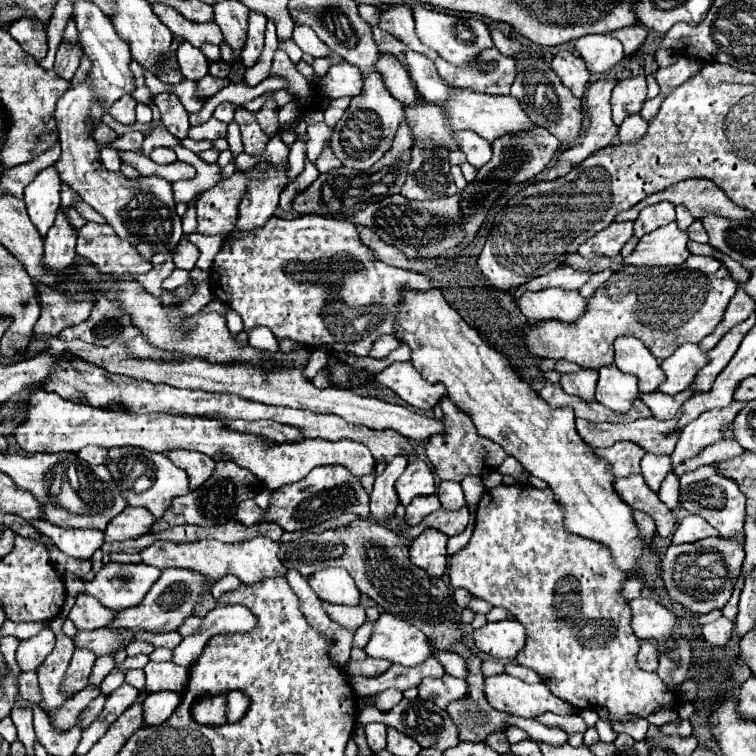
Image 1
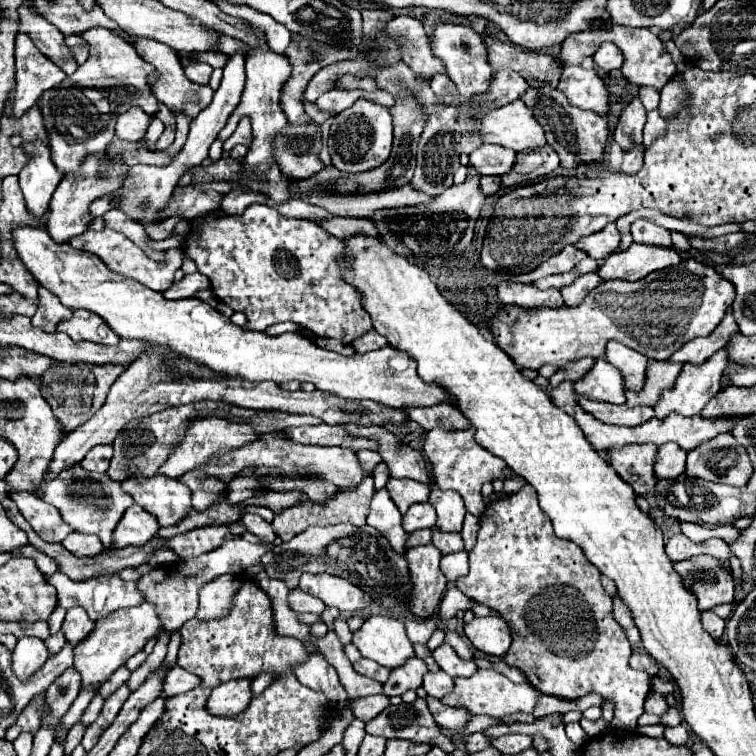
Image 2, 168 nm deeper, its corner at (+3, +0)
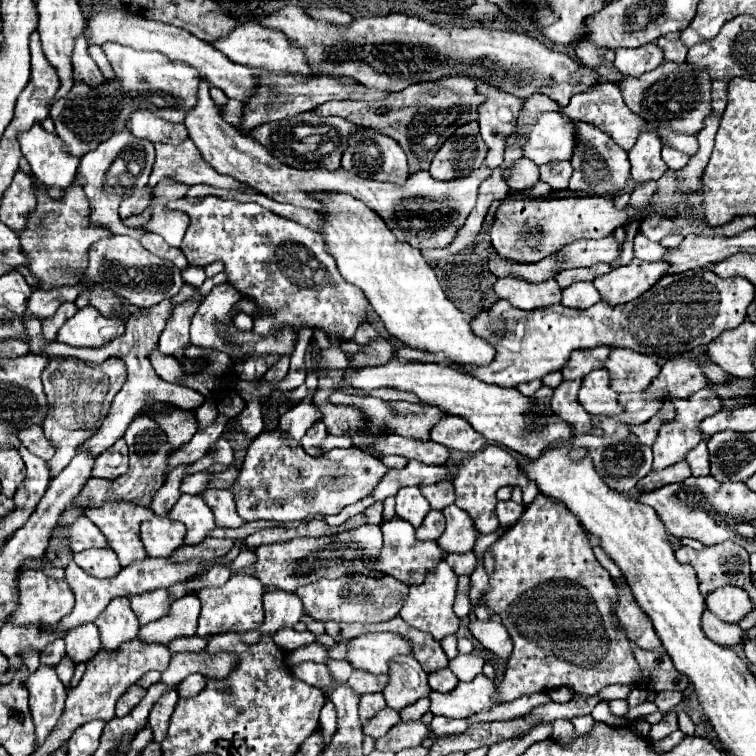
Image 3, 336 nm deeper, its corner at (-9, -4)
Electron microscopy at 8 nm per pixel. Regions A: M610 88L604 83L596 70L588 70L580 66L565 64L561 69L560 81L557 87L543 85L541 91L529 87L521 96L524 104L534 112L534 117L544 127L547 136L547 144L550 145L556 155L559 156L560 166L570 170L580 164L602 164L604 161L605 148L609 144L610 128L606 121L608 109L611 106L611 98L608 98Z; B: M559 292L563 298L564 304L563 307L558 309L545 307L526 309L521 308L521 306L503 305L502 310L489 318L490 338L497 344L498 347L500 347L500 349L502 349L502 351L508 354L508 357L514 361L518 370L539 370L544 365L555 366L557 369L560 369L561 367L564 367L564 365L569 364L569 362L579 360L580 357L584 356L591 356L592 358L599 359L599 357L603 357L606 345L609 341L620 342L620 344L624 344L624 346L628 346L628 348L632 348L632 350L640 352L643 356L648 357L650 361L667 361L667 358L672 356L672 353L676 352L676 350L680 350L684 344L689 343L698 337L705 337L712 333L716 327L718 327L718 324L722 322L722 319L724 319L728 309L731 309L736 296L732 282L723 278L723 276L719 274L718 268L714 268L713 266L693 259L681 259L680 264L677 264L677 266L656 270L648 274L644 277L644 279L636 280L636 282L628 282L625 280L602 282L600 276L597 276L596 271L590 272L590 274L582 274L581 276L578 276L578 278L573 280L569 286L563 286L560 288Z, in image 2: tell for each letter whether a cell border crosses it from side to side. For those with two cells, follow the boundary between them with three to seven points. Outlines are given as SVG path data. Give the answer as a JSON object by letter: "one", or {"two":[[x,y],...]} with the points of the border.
{"A":{"two":[[556,88],[572,104],[582,109],[590,109],[604,117]]},"B":{"two":[[602,282],[598,283],[575,306],[563,306]]}}

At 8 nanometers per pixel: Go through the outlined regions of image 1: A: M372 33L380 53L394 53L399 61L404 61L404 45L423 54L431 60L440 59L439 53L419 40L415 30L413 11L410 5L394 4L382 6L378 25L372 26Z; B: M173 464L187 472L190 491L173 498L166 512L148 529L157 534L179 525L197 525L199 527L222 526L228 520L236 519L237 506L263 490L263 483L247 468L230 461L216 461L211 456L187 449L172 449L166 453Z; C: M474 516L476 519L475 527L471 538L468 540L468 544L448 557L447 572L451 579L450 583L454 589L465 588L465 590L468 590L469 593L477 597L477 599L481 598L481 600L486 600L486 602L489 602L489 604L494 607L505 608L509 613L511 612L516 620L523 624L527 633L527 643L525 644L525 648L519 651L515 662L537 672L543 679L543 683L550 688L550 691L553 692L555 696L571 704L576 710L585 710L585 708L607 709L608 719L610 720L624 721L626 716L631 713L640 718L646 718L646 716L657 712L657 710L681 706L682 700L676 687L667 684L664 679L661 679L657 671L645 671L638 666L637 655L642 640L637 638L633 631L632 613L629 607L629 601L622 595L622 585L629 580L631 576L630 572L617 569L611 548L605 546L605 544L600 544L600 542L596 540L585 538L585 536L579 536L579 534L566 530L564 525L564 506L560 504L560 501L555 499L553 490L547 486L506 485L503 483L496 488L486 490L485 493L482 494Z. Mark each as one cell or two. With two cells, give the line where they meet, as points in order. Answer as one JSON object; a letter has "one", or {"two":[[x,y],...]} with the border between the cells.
{"A":{"two":[[377,27],[388,31],[404,44]]},"B":{"two":[[216,461],[211,475],[203,483],[190,490]]},"C":"one"}

